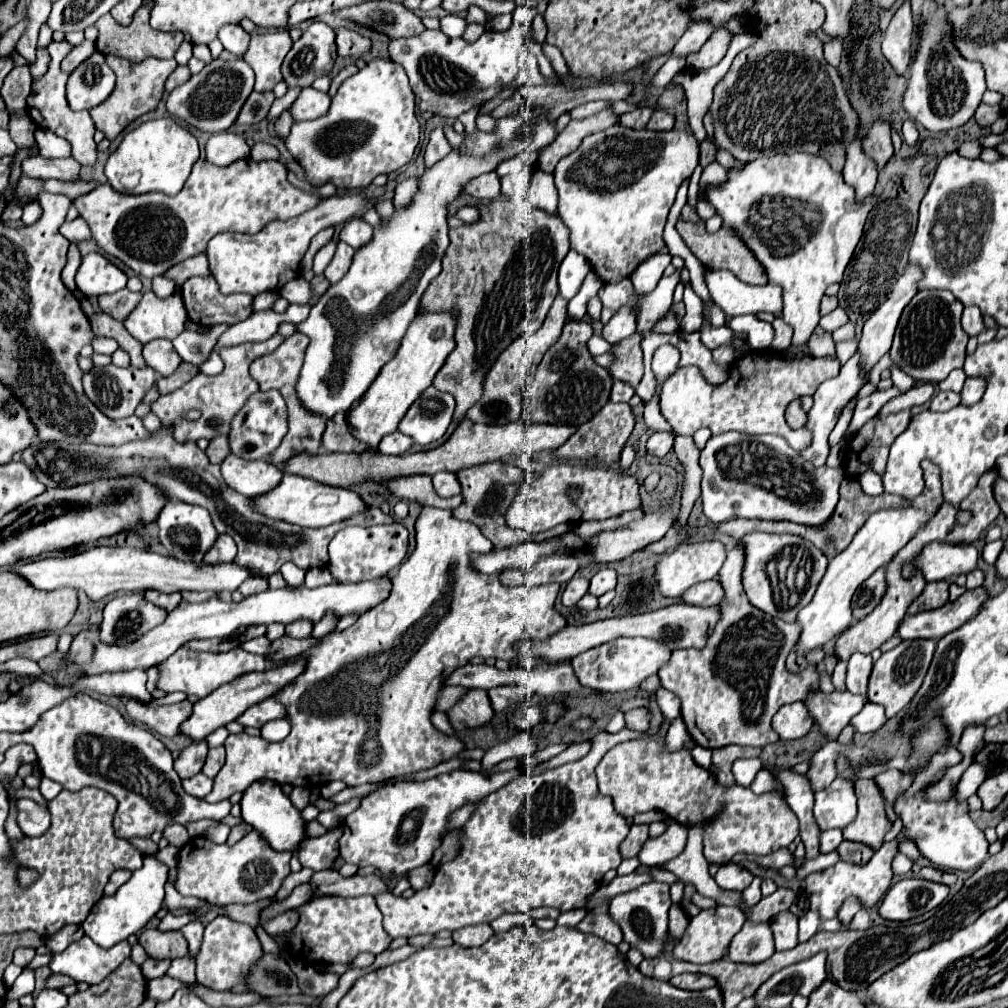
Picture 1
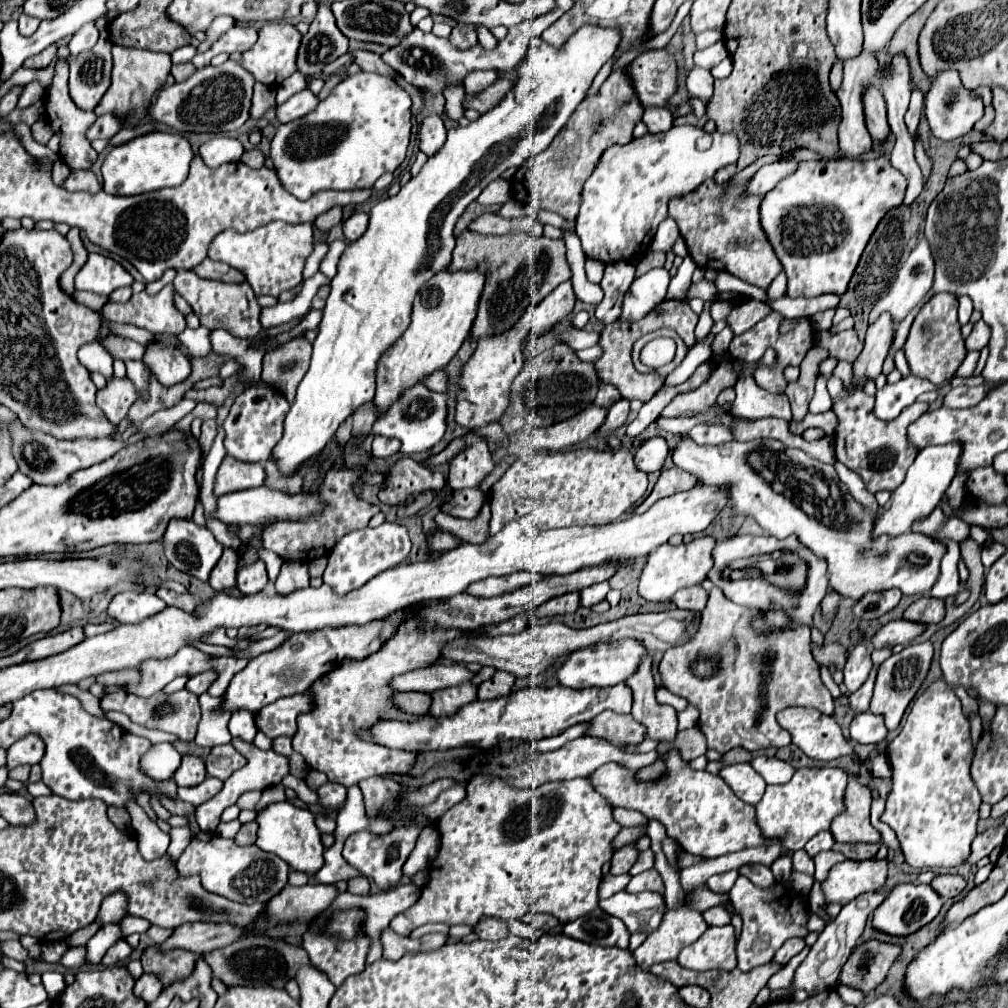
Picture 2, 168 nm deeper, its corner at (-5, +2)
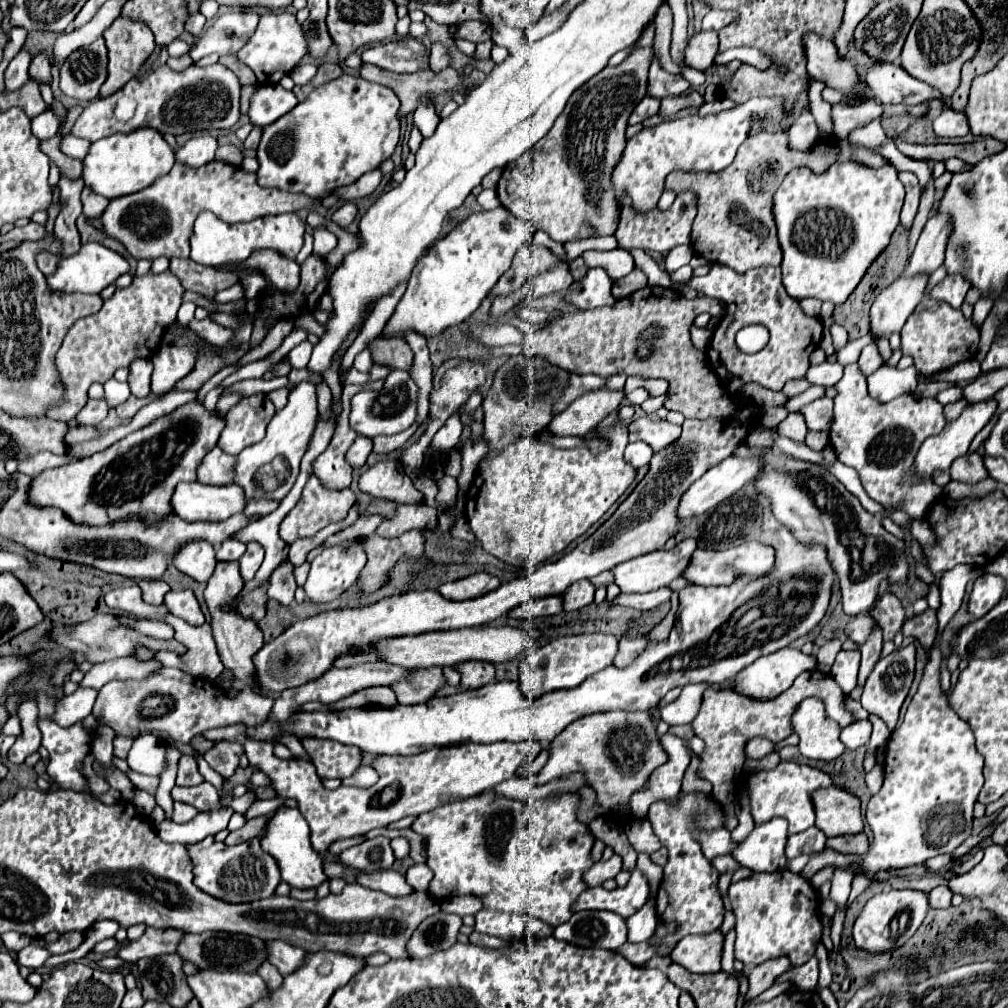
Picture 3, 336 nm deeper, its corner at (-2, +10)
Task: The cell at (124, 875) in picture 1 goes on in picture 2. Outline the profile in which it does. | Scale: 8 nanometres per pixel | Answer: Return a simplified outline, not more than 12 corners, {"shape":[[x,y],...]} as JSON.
{"shape":[[124,893],[108,895],[100,907],[102,925],[126,913]]}

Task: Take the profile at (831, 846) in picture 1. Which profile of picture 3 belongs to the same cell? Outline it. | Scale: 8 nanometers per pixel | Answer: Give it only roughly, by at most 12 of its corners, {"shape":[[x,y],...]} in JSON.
{"shape":[[811,827],[787,841],[787,857],[819,853],[825,833]]}

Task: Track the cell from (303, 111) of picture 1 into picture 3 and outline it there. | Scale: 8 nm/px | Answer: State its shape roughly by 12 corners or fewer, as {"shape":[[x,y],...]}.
{"shape":[[263,85],[251,97],[251,123],[265,127],[299,101],[281,85]]}

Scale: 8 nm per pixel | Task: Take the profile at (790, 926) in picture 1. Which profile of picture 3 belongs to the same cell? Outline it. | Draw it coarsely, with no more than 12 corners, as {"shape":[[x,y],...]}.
{"shape":[[783,957],[749,969],[747,999],[763,993],[791,967]]}

